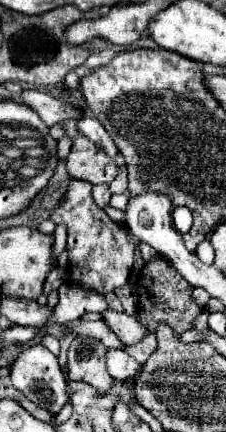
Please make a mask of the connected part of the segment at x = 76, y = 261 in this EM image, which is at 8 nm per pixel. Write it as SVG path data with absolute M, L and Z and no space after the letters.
M71 180L59 204L51 210L51 220L55 224L67 226L67 256L69 256L69 280L83 288L91 288L101 296L127 284L129 272L133 268L133 250L137 240L127 228L113 222L105 210L101 210L93 196L91 184L83 180Z

